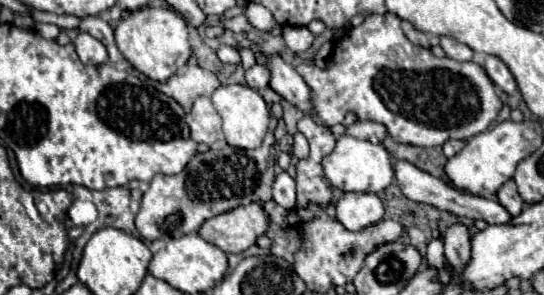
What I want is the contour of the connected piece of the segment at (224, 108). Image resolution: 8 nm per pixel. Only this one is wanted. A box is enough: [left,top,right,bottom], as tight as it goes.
[212,85,268,149]

